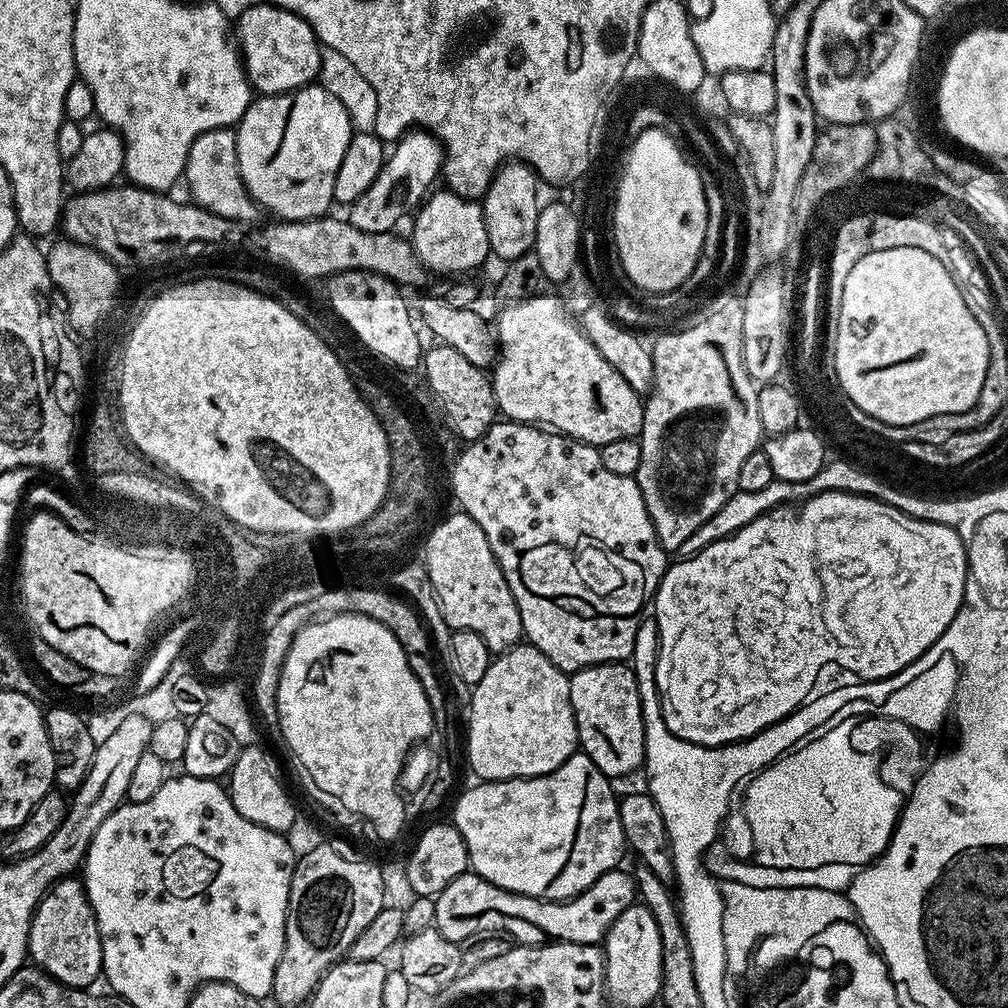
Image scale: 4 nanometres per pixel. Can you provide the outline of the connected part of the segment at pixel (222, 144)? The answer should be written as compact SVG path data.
M232 128L206 130L206 134L198 134L198 138L194 138L182 180L188 183L191 203L197 208L205 208L208 212L213 212L215 208L258 208L240 176L236 133Z

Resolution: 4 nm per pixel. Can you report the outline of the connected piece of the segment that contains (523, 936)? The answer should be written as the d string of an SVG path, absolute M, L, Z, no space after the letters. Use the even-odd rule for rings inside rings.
M623 867L611 868L606 874L602 874L587 888L570 900L539 900L537 896L523 896L517 892L507 892L505 888L494 886L486 882L486 878L476 875L469 870L454 878L450 886L446 886L435 897L436 901L436 931L442 934L450 942L462 945L472 937L478 937L487 933L503 933L511 937L517 945L522 944L546 944L559 942L562 944L600 944L607 936L610 926L622 914L622 910L637 903L638 889L636 877L631 871L623 872Z

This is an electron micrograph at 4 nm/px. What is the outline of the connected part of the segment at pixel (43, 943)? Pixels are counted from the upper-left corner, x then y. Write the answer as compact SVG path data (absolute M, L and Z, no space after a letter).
M61 878L49 888L46 895L36 905L32 913L30 930L28 931L28 956L35 967L44 969L49 976L67 984L69 988L91 989L92 983L101 979L104 963L102 962L102 942L94 910L88 901L83 883L76 878Z

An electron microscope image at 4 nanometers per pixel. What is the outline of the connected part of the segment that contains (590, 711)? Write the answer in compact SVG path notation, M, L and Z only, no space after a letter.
M627 663L595 664L568 676L579 747L609 778L628 776L644 764L644 715L636 673Z

